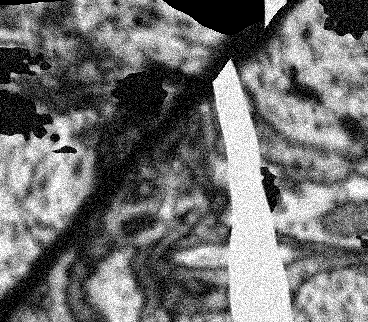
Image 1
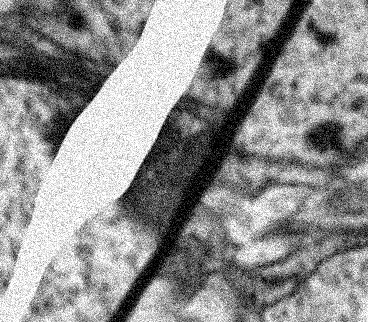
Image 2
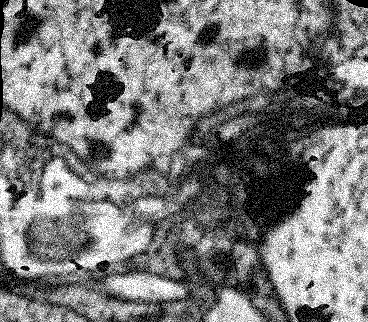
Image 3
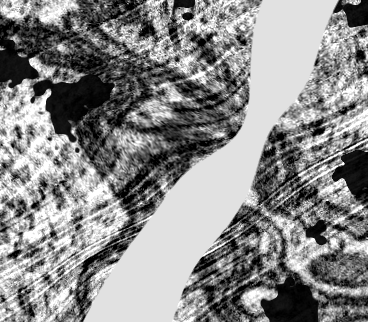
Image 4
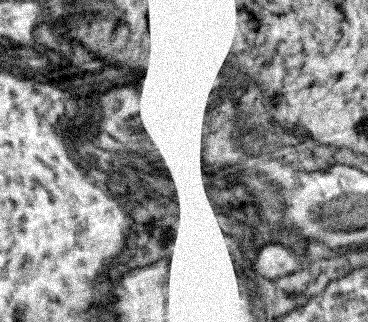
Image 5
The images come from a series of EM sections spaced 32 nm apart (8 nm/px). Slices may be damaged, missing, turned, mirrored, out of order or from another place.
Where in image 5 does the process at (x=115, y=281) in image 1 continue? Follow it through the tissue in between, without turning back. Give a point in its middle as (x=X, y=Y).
(x=153, y=306)

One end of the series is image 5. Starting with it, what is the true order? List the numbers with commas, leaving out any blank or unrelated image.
5, 4, 2, 3, 1

